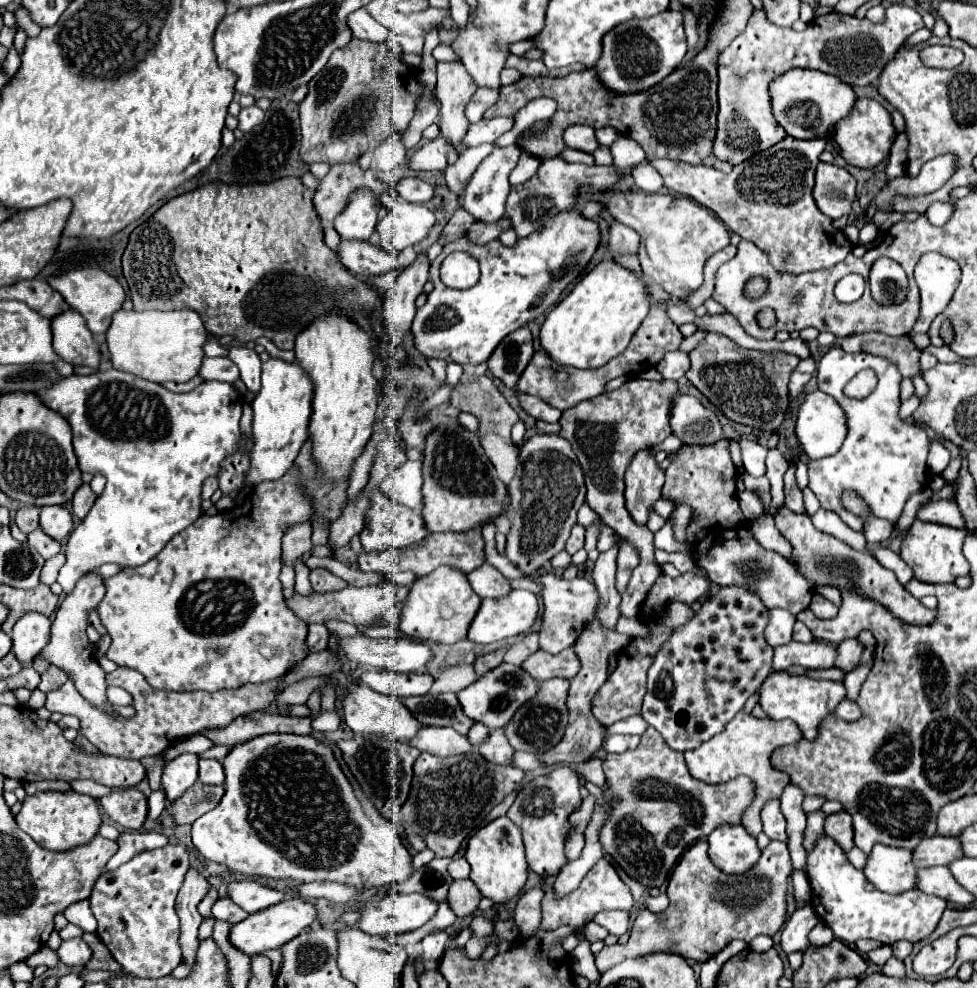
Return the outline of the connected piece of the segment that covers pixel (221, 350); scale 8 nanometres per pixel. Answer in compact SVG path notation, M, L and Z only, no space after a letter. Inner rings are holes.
M210 335L204 345L204 353L207 357L227 357L228 351L218 343L218 337Z

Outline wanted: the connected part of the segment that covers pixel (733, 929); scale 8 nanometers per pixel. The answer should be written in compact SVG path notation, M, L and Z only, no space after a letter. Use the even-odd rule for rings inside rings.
M698 840L690 850L684 852L678 866L672 872L672 878L668 882L668 898L670 906L654 914L650 910L640 910L640 914L634 920L630 940L626 946L604 946L600 954L596 954L596 968L600 972L606 972L614 964L632 958L632 956L644 956L654 952L676 952L688 960L694 962L706 962L710 956L714 956L718 950L722 950L728 942L740 938L740 940L754 940L758 934L774 936L782 924L786 922L786 894L788 894L788 878L792 876L794 866L790 860L788 846L784 842L770 842L764 850L760 860L754 864L752 870L746 874L730 876L720 872L710 860L708 860L708 844L706 840Z

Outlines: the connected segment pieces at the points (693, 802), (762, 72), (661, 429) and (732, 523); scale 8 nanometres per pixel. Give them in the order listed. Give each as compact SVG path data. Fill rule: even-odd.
M648 728L636 750L608 754L604 760L608 778L606 798L614 806L610 822L600 832L604 852L634 880L648 888L666 882L678 856L698 838L706 838L720 824L740 824L744 808L752 802L754 784L740 776L728 784L704 784L688 772L682 752L672 752L660 732Z
M904 4L888 6L886 22L882 24L874 24L866 18L858 20L854 16L838 16L836 12L830 12L808 22L804 32L796 32L792 28L776 28L774 24L768 24L762 10L754 10L746 30L738 34L718 56L720 112L714 156L736 166L754 156L764 146L774 146L786 136L784 128L774 120L768 92L772 80L776 80L780 74L792 68L810 68L838 76L850 86L866 86L878 80L900 44L920 28L924 28L922 16Z
M630 378L624 386L604 392L592 400L584 400L576 404L574 408L568 408L562 412L560 436L566 438L584 470L586 478L586 502L590 508L602 518L606 526L610 526L618 536L624 540L632 540L636 548L640 548L640 564L634 568L632 578L628 582L626 592L622 594L620 612L624 616L638 616L640 612L640 600L644 600L644 592L652 588L656 578L662 574L660 566L654 560L654 544L652 544L652 532L646 526L636 524L624 506L624 472L632 460L632 456L638 450L644 450L648 446L660 444L670 436L670 404L668 396L672 392L678 392L676 382L664 380L664 382L650 382L642 378Z
M728 440L712 444L708 450L696 450L696 448L680 448L674 452L666 452L672 460L666 468L666 482L662 488L662 496L682 504L690 504L692 510L696 510L696 520L688 526L688 542L698 542L712 526L722 528L736 528L744 524L744 514L738 506L736 496L736 466L732 464L730 452L728 452Z

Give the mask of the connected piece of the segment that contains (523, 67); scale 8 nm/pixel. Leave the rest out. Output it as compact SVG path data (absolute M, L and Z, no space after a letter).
M510 56L506 66L520 70L522 76L542 76L542 74L544 76L566 76L570 72L580 72L580 70L586 68L584 64L570 64L566 68L558 68L558 70L554 68L554 70L550 70L550 68L542 66L542 62L538 62L538 60L526 60L526 58L520 58L520 56Z

